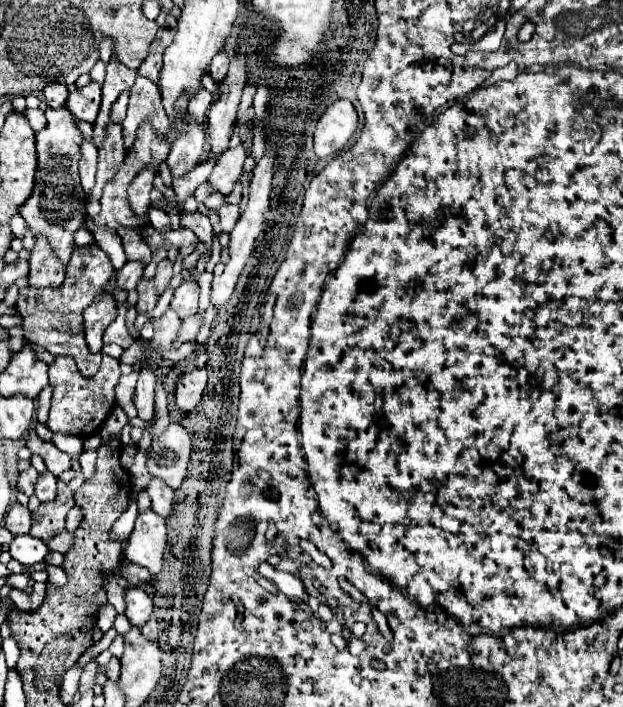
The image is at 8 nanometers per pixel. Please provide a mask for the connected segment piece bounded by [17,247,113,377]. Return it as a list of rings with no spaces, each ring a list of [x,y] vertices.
[[[75,247],[71,265],[67,265],[65,281],[59,289],[19,289],[17,311],[23,317],[25,339],[43,347],[51,355],[71,355],[77,361],[81,375],[93,377],[101,365],[101,355],[89,353],[83,337],[83,311],[103,291],[101,287],[109,281],[113,265],[103,249],[99,247]]]

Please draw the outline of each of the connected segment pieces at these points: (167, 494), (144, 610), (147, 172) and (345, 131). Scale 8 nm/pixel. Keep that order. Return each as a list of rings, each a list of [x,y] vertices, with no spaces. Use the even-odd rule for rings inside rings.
[[[151,479],[149,487],[147,487],[147,493],[151,497],[151,509],[157,515],[167,517],[171,513],[171,507],[173,507],[173,489],[167,487],[165,481]]]
[[[127,587],[125,589],[125,617],[131,625],[143,627],[153,611],[151,597],[141,587]]]
[[[147,167],[143,171],[139,171],[139,175],[135,175],[135,181],[129,185],[127,189],[127,197],[129,197],[129,205],[131,209],[135,209],[135,213],[139,213],[141,217],[147,217],[149,209],[151,209],[151,199],[149,199],[149,191],[153,189],[153,177],[155,177],[155,169]]]
[[[339,99],[327,107],[321,115],[315,133],[313,133],[313,149],[319,159],[327,159],[343,151],[347,141],[357,129],[357,111],[351,101]]]

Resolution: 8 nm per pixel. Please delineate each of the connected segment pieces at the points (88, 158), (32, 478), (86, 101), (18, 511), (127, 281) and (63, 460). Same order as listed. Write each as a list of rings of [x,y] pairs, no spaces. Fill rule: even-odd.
[[[83,141],[79,173],[81,173],[81,185],[85,191],[85,197],[89,197],[91,189],[95,185],[95,171],[97,171],[97,147],[89,141]]]
[[[29,467],[27,471],[23,471],[23,473],[19,475],[19,481],[17,481],[19,491],[31,497],[31,495],[33,495],[33,489],[35,489],[35,481],[37,481],[37,477],[39,477],[39,473],[37,473],[33,467]]]
[[[89,81],[85,87],[75,89],[67,97],[67,109],[77,119],[87,121],[87,123],[95,123],[95,117],[99,113],[99,103],[101,103],[99,89],[101,89],[101,85],[95,81]]]
[[[15,503],[7,517],[5,517],[5,527],[13,533],[13,535],[27,535],[31,531],[31,513],[27,507],[23,507],[21,503]]]
[[[127,261],[127,263],[119,269],[117,283],[119,283],[123,289],[133,289],[133,287],[137,287],[137,281],[141,279],[143,269],[145,269],[145,265],[143,265],[141,261]]]
[[[31,431],[31,433],[27,435],[25,445],[29,447],[29,451],[31,451],[33,455],[39,455],[39,457],[45,461],[47,469],[49,469],[51,473],[55,473],[55,475],[59,475],[59,473],[63,473],[63,471],[67,471],[67,469],[73,467],[73,461],[71,461],[71,457],[69,457],[67,453],[59,451],[59,449],[57,449],[53,443],[49,443],[49,441],[43,441],[35,431]]]

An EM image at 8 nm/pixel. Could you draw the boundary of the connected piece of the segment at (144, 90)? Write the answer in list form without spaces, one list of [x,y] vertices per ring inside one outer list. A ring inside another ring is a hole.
[[[139,75],[131,89],[127,117],[123,121],[125,149],[131,149],[141,123],[151,123],[159,137],[163,137],[163,133],[167,133],[167,127],[169,127],[169,119],[161,105],[157,85],[153,85],[153,81],[149,81],[147,77]]]

